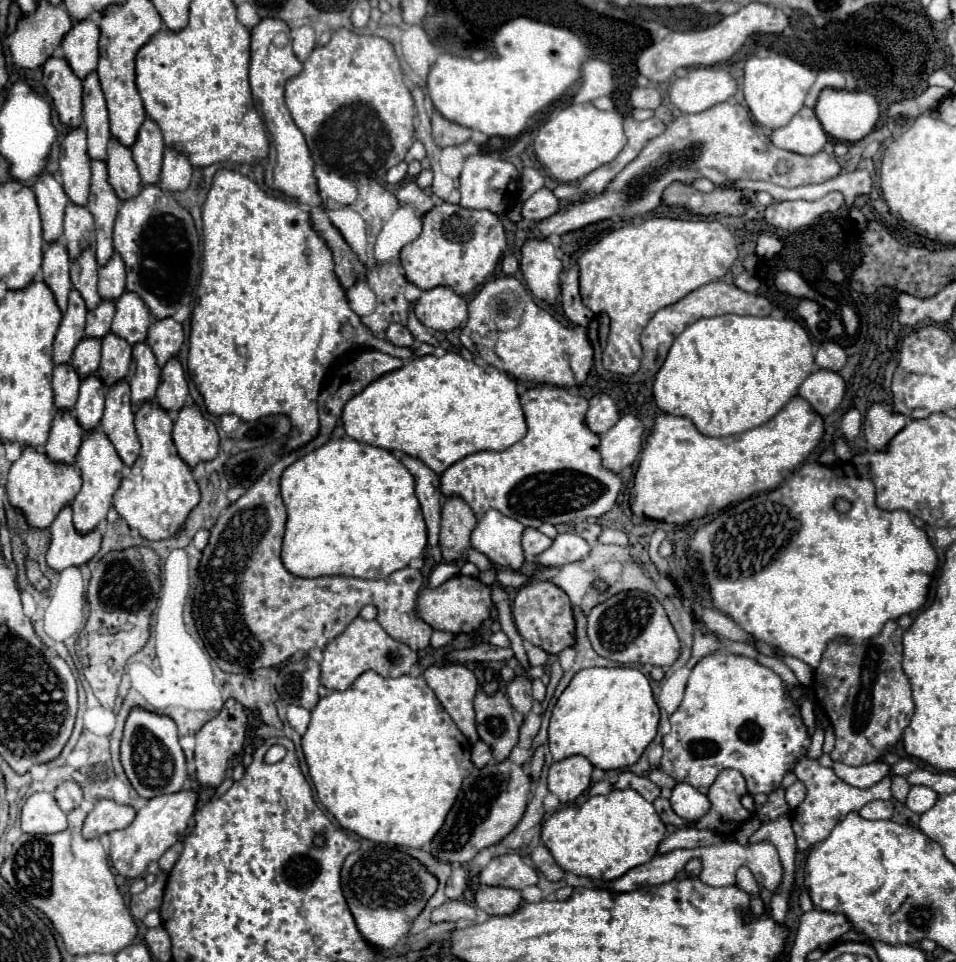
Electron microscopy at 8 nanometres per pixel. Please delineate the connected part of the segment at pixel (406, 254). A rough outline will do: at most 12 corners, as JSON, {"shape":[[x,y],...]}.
{"shape":[[440,204],[400,252],[408,282],[470,294],[506,248],[488,210]]}

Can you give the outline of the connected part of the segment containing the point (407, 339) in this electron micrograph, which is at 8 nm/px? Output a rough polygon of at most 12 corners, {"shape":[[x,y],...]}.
{"shape":[[390,324],[386,338],[396,346],[412,346],[414,336],[402,324]]}

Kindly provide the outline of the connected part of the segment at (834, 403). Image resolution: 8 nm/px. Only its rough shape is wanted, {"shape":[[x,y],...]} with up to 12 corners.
{"shape":[[818,370],[798,388],[816,414],[830,416],[844,398],[838,372]]}

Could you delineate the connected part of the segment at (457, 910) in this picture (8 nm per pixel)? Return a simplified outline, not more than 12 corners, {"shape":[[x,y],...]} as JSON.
{"shape":[[448,900],[432,910],[432,924],[474,920],[476,908]]}

